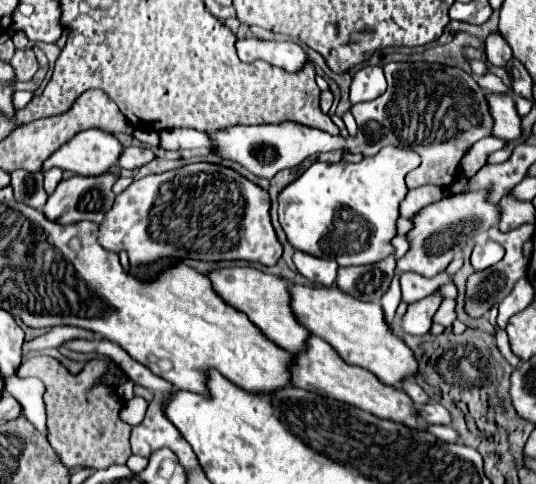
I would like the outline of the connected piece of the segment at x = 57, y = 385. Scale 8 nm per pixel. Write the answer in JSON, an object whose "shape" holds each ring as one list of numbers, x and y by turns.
{"shape":[[33,356,25,360,17,376,27,378,35,376,39,378,47,392,45,392,45,410,47,410,47,438,55,452,61,456,63,464,67,468,107,468,111,464,125,464,131,456,131,426,125,424,119,418,119,412,123,408,123,400,117,396,115,388,109,386,97,386,93,388,93,382,101,378,107,370,107,362,103,360,91,360,85,364,83,372,77,376,71,376,55,358,49,356]]}

